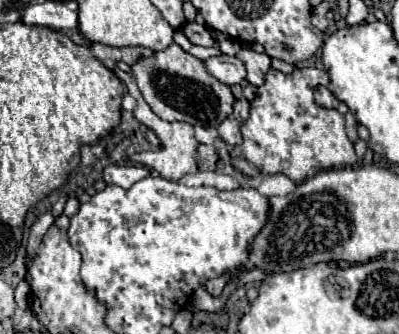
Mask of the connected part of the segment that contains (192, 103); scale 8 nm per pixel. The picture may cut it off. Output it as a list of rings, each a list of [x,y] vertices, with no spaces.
[[[176,43],[164,51],[156,51],[152,57],[140,59],[136,65],[132,65],[132,75],[144,101],[158,117],[166,121],[186,121],[190,125],[218,127],[220,121],[232,113],[234,95],[230,87],[212,77],[200,59],[182,51]]]

